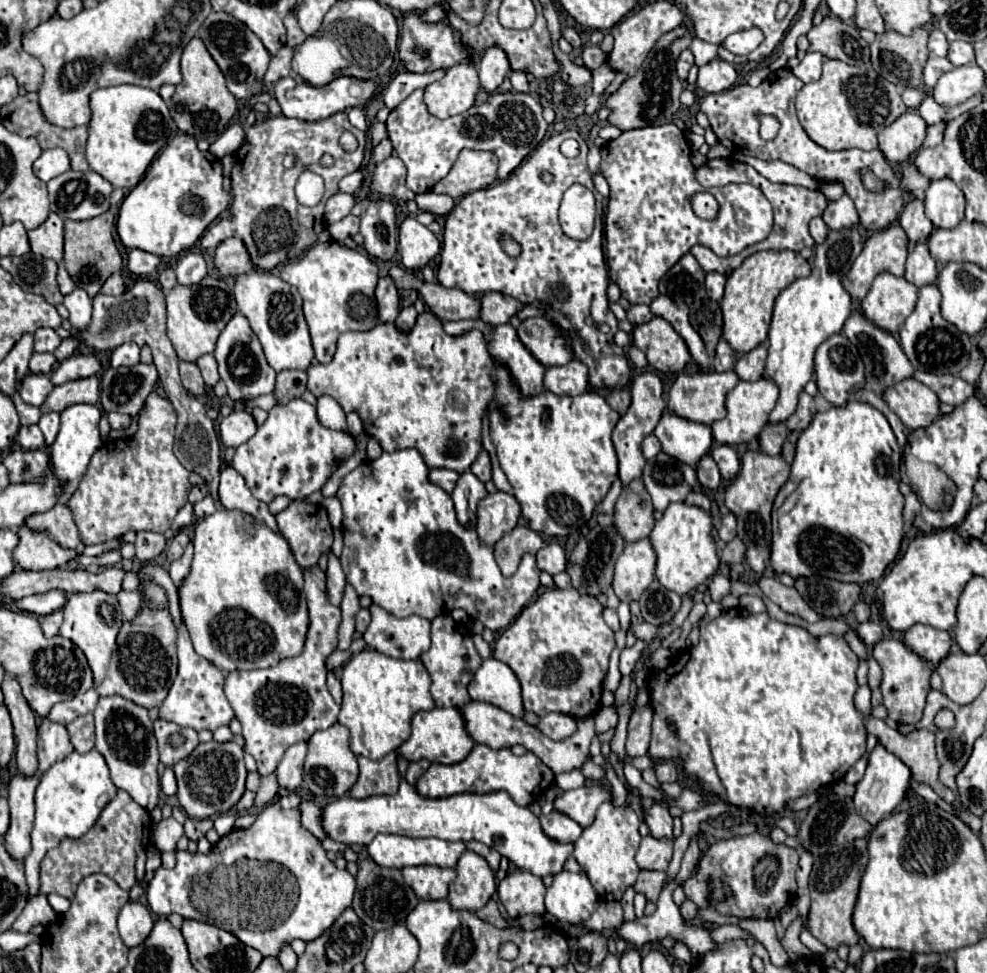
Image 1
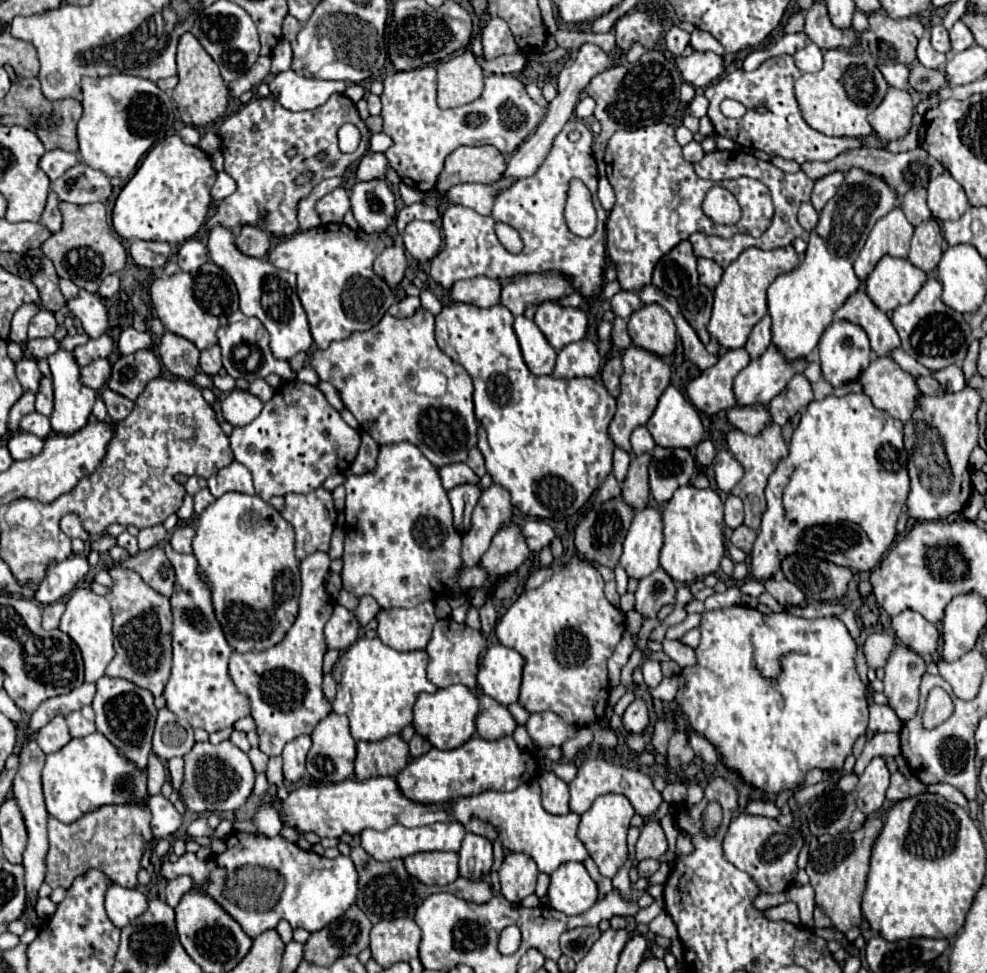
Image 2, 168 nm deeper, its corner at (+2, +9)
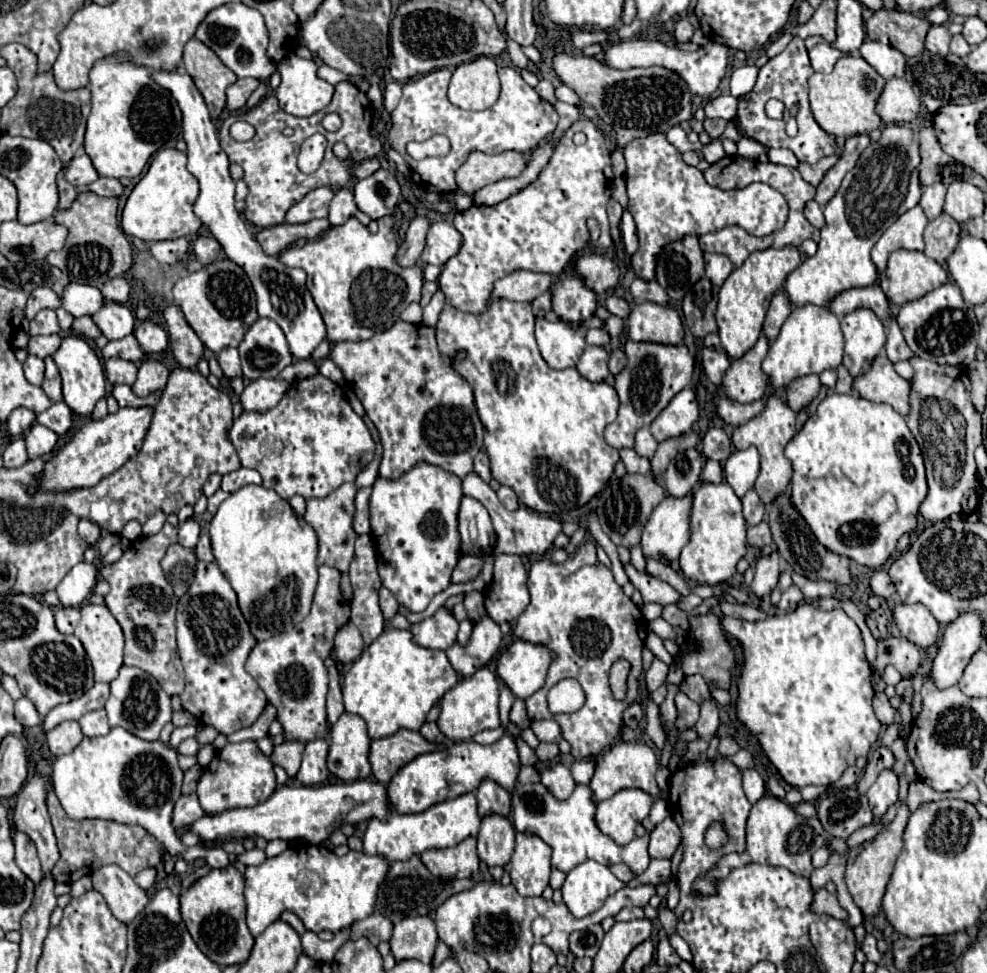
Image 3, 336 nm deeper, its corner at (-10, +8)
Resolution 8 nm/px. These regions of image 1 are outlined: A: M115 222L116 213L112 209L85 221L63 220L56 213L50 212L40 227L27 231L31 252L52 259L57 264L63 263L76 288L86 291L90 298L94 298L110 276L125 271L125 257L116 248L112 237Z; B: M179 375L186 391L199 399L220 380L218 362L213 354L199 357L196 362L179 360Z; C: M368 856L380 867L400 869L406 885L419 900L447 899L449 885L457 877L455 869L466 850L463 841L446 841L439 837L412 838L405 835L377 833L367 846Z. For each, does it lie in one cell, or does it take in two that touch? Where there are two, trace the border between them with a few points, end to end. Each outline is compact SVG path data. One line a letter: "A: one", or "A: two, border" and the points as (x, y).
A: two, border (64, 220), (63, 241), (62, 262)
B: two, border (195, 362), (204, 385), (208, 389)
C: two, border (454, 868), (433, 864), (418, 864), (404, 866), (401, 870)

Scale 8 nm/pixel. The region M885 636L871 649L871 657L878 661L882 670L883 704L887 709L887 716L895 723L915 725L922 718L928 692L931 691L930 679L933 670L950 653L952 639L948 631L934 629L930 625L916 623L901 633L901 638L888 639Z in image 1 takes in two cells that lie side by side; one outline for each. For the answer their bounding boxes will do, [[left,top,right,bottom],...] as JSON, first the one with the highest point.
[[901,623,952,666],[870,637,934,725]]

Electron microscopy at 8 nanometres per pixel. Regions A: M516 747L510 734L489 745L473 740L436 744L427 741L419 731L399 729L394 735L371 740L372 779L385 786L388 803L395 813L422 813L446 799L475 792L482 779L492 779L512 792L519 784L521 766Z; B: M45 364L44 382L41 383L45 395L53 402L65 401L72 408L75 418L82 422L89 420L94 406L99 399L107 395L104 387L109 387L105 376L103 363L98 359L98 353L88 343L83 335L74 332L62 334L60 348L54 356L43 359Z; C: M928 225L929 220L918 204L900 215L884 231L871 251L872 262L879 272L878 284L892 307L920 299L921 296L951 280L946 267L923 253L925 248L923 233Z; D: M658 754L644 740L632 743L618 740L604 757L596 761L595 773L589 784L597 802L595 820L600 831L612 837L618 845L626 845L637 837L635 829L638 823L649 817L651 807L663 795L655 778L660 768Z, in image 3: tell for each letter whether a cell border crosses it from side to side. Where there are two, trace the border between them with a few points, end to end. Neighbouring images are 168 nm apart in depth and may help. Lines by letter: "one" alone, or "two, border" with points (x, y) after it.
A: two, border (447, 743), (445, 747), (423, 752), (406, 762), (385, 786)
B: two, border (53, 356), (53, 361), (60, 377), (63, 400)
C: two, border (922, 251), (897, 248), (887, 259), (885, 268), (879, 273)
D: two, border (661, 796), (639, 787), (629, 787), (622, 788), (597, 802)

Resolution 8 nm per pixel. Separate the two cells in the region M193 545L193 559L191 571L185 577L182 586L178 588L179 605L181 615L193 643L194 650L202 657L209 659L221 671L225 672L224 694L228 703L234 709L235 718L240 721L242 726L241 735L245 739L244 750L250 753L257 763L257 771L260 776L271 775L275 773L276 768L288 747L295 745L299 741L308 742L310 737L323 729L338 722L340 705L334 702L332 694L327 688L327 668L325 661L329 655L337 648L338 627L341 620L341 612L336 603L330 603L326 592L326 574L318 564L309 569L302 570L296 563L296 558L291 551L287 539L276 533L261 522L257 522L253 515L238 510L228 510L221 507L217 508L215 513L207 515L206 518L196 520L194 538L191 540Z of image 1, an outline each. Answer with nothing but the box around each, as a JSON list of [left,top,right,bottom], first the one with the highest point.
[[178,507,309,673],[223,564,341,776]]

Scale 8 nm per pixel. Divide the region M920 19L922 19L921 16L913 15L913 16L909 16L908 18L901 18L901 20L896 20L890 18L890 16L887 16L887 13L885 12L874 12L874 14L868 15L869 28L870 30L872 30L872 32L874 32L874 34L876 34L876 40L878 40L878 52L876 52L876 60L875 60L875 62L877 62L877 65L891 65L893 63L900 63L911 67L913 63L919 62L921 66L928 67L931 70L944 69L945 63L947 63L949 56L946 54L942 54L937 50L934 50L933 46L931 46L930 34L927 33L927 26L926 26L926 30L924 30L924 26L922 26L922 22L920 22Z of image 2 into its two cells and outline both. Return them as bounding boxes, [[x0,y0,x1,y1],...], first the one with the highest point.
[[868,12,927,67],[917,33,949,70]]

